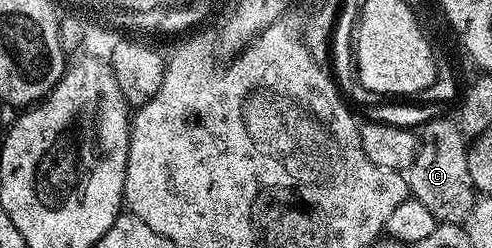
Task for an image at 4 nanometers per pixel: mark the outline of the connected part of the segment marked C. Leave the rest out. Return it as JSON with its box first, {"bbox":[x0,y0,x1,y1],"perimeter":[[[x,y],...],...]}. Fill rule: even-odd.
{"bbox":[407,120,475,225],"perimeter":[[[429,120],[419,128],[419,143],[415,162],[407,170],[412,199],[423,202],[438,224],[464,225],[471,214],[475,189],[471,170],[467,166],[467,137],[456,123],[449,120]]]}

